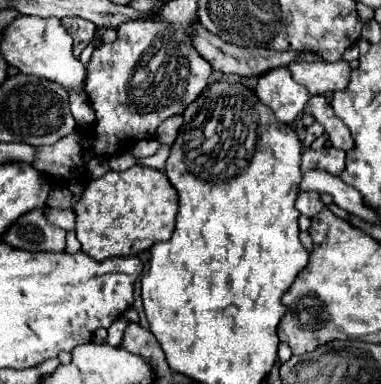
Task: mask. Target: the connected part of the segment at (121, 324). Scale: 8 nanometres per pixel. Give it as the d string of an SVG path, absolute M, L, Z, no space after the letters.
M117 318L117 320L109 326L109 336L107 336L105 344L109 344L109 346L117 346L117 344L121 342L121 338L123 338L125 324L127 324L127 320L125 320L125 318Z

